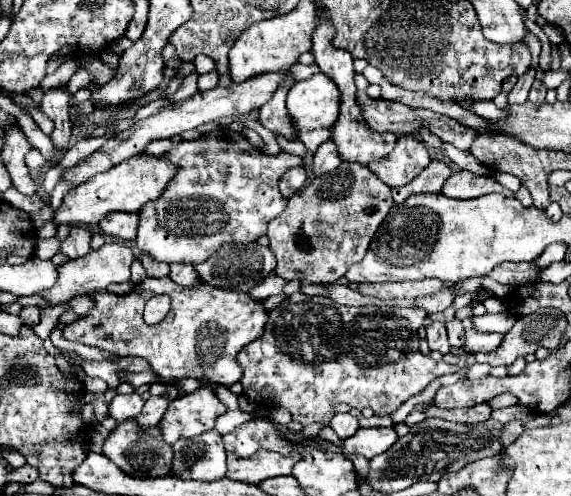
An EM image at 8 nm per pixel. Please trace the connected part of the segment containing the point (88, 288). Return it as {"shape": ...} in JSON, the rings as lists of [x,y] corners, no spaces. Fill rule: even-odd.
{"shape":[[[106,241],[98,251],[90,251],[86,257],[80,257],[80,259],[72,259],[64,265],[58,267],[58,281],[54,287],[42,291],[44,299],[52,303],[50,309],[40,309],[42,313],[42,321],[40,325],[34,327],[34,333],[44,340],[50,331],[58,325],[58,317],[60,313],[68,311],[68,307],[64,305],[68,299],[76,297],[76,295],[84,295],[84,293],[92,293],[92,291],[98,291],[98,289],[106,289],[110,283],[123,283],[129,281],[131,276],[131,265],[134,261],[134,251],[122,243],[122,241]]]}

